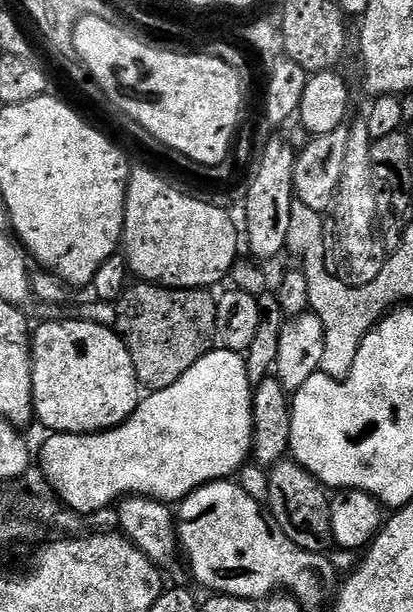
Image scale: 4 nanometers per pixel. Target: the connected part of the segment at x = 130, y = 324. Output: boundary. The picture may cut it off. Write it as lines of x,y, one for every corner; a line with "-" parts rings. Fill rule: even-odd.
137,281
126,286
125,292
116,300
115,306
118,313
115,330
131,353
137,382
150,392
162,391
175,385
175,381
179,381
179,377
183,377
183,373
187,373
187,369
191,369
191,365
195,365
199,357
214,350
217,299
212,290
195,287
162,287
159,283

